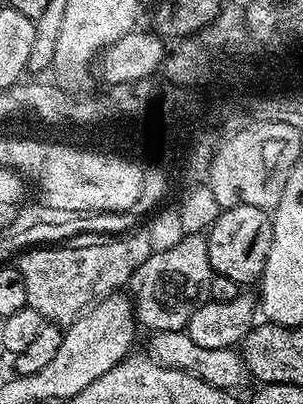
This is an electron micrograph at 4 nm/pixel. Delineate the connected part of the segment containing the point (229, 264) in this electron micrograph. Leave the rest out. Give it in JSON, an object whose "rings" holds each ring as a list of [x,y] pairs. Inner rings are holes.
{"rings":[[[234,206],[223,209],[206,233],[213,273],[225,276],[241,286],[255,285],[264,275],[266,258],[272,245],[272,217],[258,206]]]}

